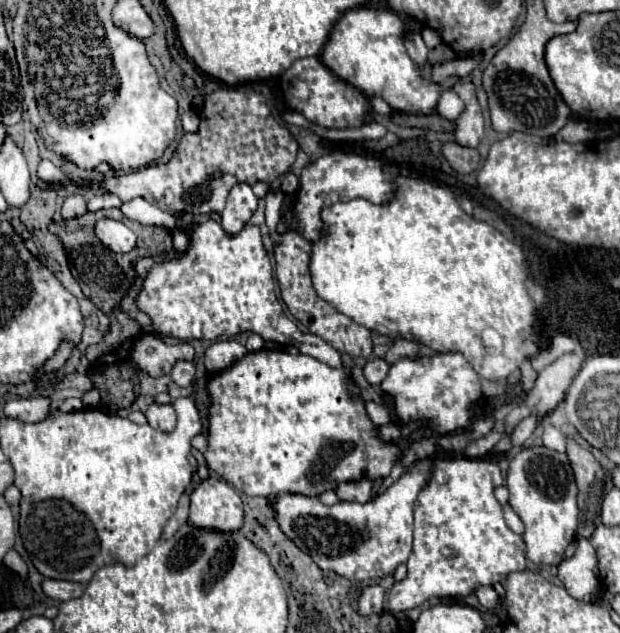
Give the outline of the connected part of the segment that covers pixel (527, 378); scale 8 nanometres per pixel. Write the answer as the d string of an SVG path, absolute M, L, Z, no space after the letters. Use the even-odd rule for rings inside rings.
M524 360L520 364L520 370L522 370L522 388L524 388L524 392L528 392L536 380L536 374L534 374L534 368L530 366L530 360Z

